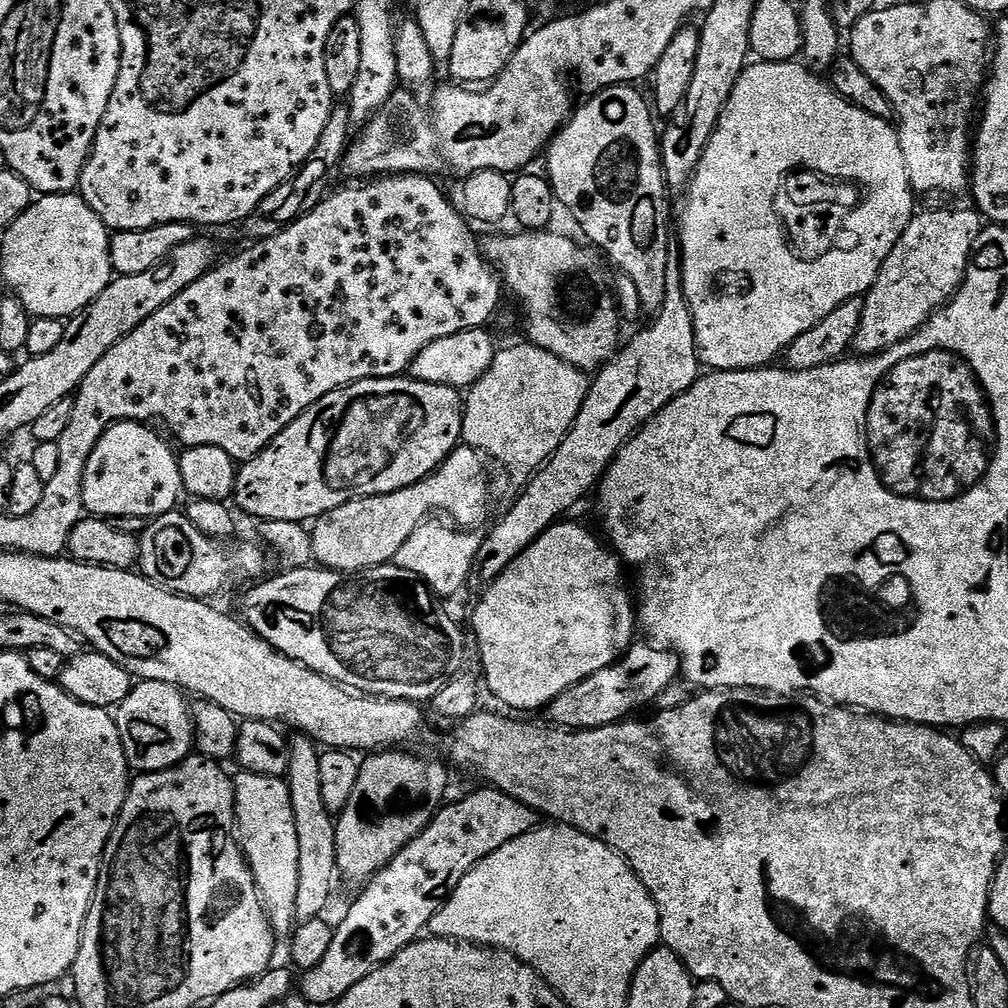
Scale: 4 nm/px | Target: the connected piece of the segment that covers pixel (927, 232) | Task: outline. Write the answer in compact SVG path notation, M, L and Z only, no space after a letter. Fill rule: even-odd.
M936 208L933 212L917 211L913 215L912 220L906 226L906 230L902 230L902 238L898 238L898 242L894 246L894 250L890 250L890 254L886 258L886 262L882 262L882 270L878 270L878 278L872 284L872 288L863 297L864 309L862 310L862 318L858 324L858 330L855 338L852 340L851 347L857 349L860 356L877 356L879 352L885 352L890 346L894 346L898 342L902 342L907 336L915 334L921 326L927 322L929 318L935 314L939 308L944 307L945 304L951 300L953 294L960 289L960 284L964 281L964 275L968 269L968 263L972 261L972 247L978 238L982 227L982 217L979 211L968 208Z

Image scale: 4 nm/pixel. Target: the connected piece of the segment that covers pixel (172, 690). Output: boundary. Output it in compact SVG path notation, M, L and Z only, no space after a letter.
M140 680L115 709L118 734L122 738L128 767L133 773L161 772L183 764L194 752L192 708L175 684Z

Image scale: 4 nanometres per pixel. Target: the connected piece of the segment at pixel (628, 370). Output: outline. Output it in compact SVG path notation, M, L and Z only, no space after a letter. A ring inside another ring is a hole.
M669 251L668 261L666 262L666 298L662 298L662 306L658 309L655 309L654 316L656 316L656 321L654 321L653 324L649 326L649 328L642 329L641 332L638 333L637 336L634 337L628 345L625 343L623 347L617 351L616 355L613 356L612 359L609 360L603 368L599 369L599 371L595 373L596 380L594 376L594 379L591 381L591 383L589 383L588 393L582 402L582 410L578 410L578 418L574 418L574 426L570 430L570 434L566 434L566 438L562 442L562 446L558 446L558 450L555 452L555 454L553 454L553 456L551 456L550 459L548 459L543 468L541 468L540 471L537 472L531 480L527 481L527 483L523 485L522 491L524 491L524 493L522 493L521 496L518 497L517 500L509 506L508 513L506 513L505 516L502 517L501 520L498 521L492 529L487 529L487 536L485 541L482 542L481 549L478 550L478 554L476 555L475 564L469 572L469 578L466 587L468 592L476 592L475 594L484 593L485 590L488 589L490 585L492 585L492 583L494 583L495 580L497 580L500 575L502 575L502 573L504 573L506 566L510 562L514 562L514 558L518 558L520 555L522 555L522 553L524 553L524 551L527 550L527 548L529 548L529 546L533 544L533 542L535 542L535 540L537 540L537 538L542 535L546 529L551 528L553 524L557 523L557 521L563 517L560 516L563 514L563 512L570 511L571 508L574 507L575 504L578 503L579 500L582 499L588 491L591 490L591 488L593 491L593 489L599 485L600 481L604 479L604 473L607 472L608 467L612 465L612 459L614 459L615 456L619 454L620 449L623 448L624 445L627 444L628 441L631 440L632 437L635 436L636 433L639 432L640 429L643 428L649 420L652 420L654 417L656 417L656 413L661 412L661 410L665 408L673 398L680 396L689 388L689 386L691 386L691 384L696 383L696 381L700 379L702 375L702 365L696 350L696 335L694 334L692 311L686 302L686 294L684 293L684 283L682 282L682 274L680 273L679 251Z

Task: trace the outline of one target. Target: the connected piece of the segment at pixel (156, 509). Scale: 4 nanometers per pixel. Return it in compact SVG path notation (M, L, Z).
M122 420L104 431L86 462L82 482L85 513L96 518L143 516L155 518L173 511L182 497L184 483L180 477L180 461L172 453L173 445L151 432L144 422Z

